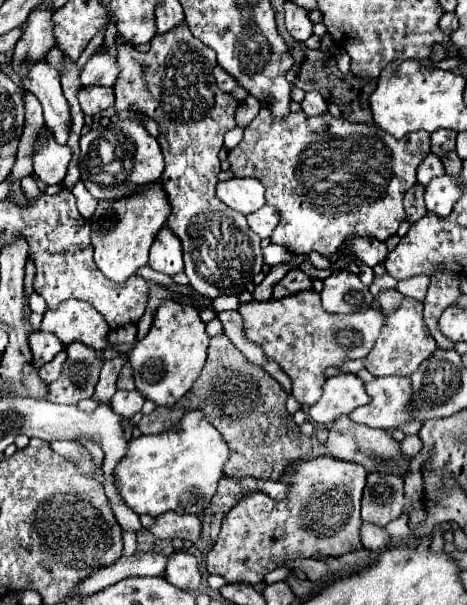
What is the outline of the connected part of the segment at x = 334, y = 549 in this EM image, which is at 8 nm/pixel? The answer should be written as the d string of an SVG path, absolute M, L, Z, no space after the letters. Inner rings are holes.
M320 456L314 460L300 462L294 466L294 472L290 476L290 494L286 500L276 502L270 496L264 496L260 492L252 492L234 506L224 516L220 536L212 550L206 556L206 568L210 574L222 576L226 582L246 582L246 584L258 584L264 580L266 572L286 566L286 562L294 562L296 558L330 558L330 556L342 556L354 550L360 550L360 498L362 490L366 486L366 468L356 462L344 462L330 456Z

